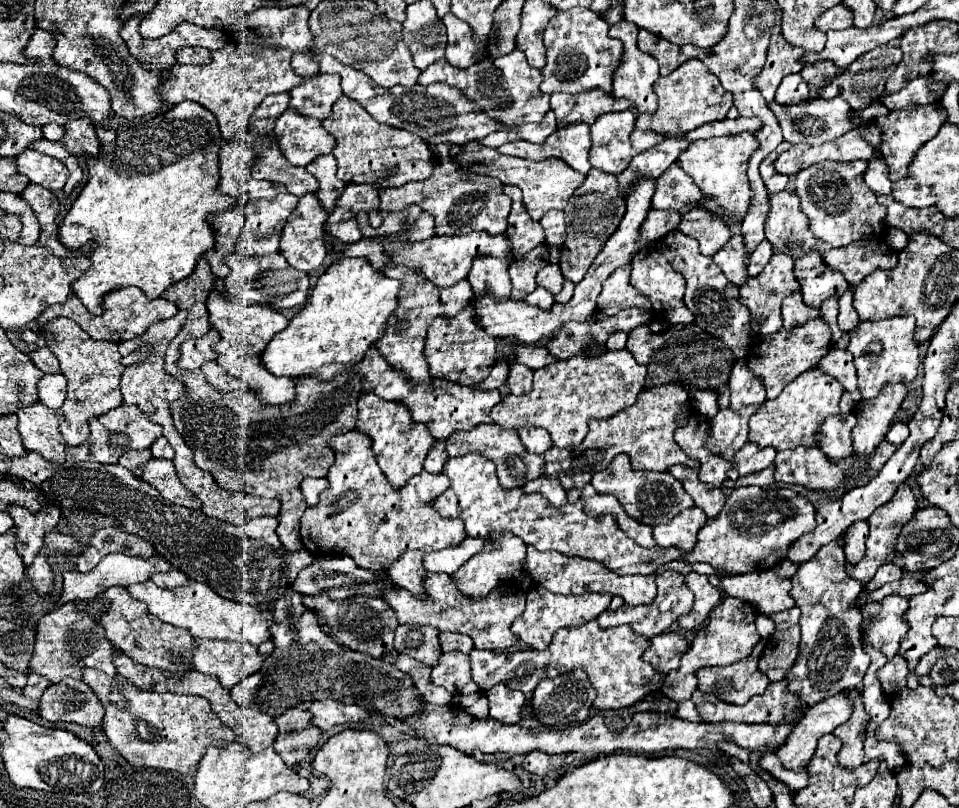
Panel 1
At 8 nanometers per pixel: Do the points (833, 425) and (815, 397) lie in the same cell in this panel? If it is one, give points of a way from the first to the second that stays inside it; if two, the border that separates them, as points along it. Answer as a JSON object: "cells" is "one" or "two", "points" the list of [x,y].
{"cells":"two","points":[[818,446],[816,436],[819,432],[820,426],[824,423],[824,420],[826,420],[828,416],[835,416],[836,414],[841,414]]}

